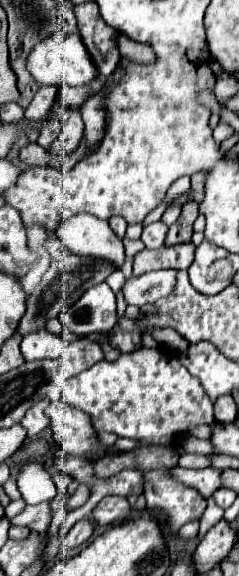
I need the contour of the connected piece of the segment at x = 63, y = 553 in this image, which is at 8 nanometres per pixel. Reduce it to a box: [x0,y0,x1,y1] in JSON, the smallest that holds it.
[58,516,95,559]

